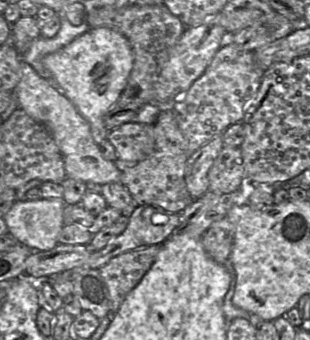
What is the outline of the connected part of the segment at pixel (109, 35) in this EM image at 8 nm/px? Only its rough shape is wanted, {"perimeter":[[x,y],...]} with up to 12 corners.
{"perimeter":[[90,29],[43,58],[59,91],[89,123],[104,116],[133,63],[127,38]]}

